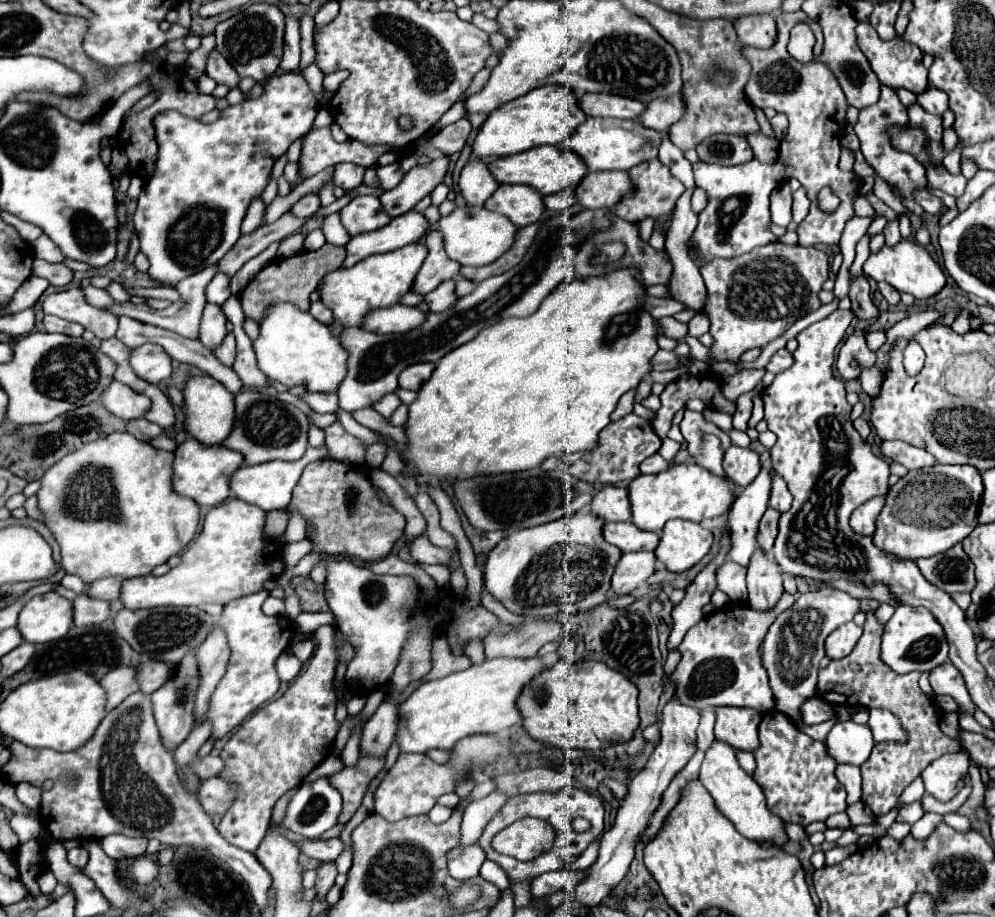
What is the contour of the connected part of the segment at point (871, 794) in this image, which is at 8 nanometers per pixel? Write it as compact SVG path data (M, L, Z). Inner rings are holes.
M875 611L865 613L865 625L863 625L863 637L859 639L857 647L843 659L831 661L825 669L819 671L817 679L817 699L823 699L831 705L865 705L866 708L889 709L895 717L899 717L903 729L907 731L909 738L906 743L900 744L889 741L875 743L873 753L865 765L861 765L861 775L863 775L863 797L861 801L875 813L875 815L885 815L889 813L899 795L903 793L905 787L913 783L913 779L937 757L951 751L961 751L961 745L957 739L947 737L939 729L939 721L943 717L941 707L921 691L919 687L919 675L917 671L899 675L889 665L881 661L881 635L883 635L883 625L877 621Z

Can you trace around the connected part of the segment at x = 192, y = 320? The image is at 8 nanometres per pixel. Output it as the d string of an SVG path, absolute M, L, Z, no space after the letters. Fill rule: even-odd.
M215 263L215 265L209 265L207 269L195 273L195 275L191 275L191 277L187 277L187 279L183 279L183 281L175 287L175 289L179 291L179 295L181 295L179 301L171 303L171 305L169 305L167 309L163 309L163 311L149 309L147 305L133 305L133 303L129 303L129 301L125 301L125 303L113 303L113 305L107 307L107 311L113 313L113 315L117 315L117 317L127 315L127 317L137 319L137 321L141 321L141 323L157 325L157 327L175 331L175 333L179 333L179 335L183 335L183 337L197 339L197 337L199 337L199 321L201 321L201 313L203 313L203 307L205 307L205 303L207 303L207 299L205 299L205 287L209 285L209 281L211 281L211 277L213 277L215 273L217 273L217 263Z

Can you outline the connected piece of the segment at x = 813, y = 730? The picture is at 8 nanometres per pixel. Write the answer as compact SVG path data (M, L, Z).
M800 718L797 727L799 727L803 733L807 733L811 739L823 741L823 739L825 739L825 733L829 733L829 729L831 729L833 723L835 723L835 721L827 721L827 723L819 723L819 725L805 725Z

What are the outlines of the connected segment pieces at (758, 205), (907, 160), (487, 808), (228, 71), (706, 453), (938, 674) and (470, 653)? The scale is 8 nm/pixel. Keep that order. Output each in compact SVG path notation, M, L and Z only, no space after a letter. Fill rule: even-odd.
M781 13L777 19L777 39L769 49L757 49L757 47L741 47L743 57L751 63L751 77L745 85L745 93L751 101L751 105L771 105L777 113L785 113L789 119L789 131L785 135L785 141L781 141L779 157L775 163L765 165L757 159L737 165L737 167L725 167L717 163L693 163L695 173L695 185L705 189L707 193L707 207L699 213L699 225L693 233L693 241L697 243L701 255L705 259L717 259L717 257L737 257L743 253L749 253L755 247L767 245L777 241L773 233L767 233L769 225L769 195L771 191L787 181L789 177L795 177L806 189L811 201L808 215L797 228L798 243L801 246L837 245L843 233L845 223L853 217L853 201L859 197L859 177L855 173L845 173L839 169L839 151L841 151L841 131L847 125L845 113L847 113L847 97L843 95L841 87L837 85L837 79L833 73L829 73L829 67L819 61L799 63L787 53L789 43L789 31L797 23L807 23L811 31L815 33L815 47L813 55L821 53L823 45L823 33L821 27L805 17L805 13ZM829 185L839 197L841 207L827 215L817 209L817 191L821 187Z
M881 85L881 97L875 105L869 105L865 109L859 111L859 121L855 125L855 133L861 141L861 153L865 155L865 161L877 171L877 175L881 175L889 185L897 185L901 189L901 193L905 195L903 203L909 211L913 211L915 215L921 215L923 209L913 201L913 189L915 187L925 187L925 169L921 169L921 165L913 159L913 155L909 157L909 153L897 151L889 145L889 139L885 135L885 129L891 123L901 123L907 121L907 107L899 101L897 93L893 89L889 89L887 85Z
M491 793L485 799L473 801L465 807L463 811L463 823L461 823L461 847L453 849L449 853L449 857L457 857L457 853L461 853L463 847L469 847L473 843L477 843L477 837L481 837L481 829L485 827L485 821L489 821L489 817L493 817L493 813L497 813L497 809L501 809L501 805L507 799L503 797L503 793Z
M211 51L211 55L209 55L209 61L207 61L207 75L213 79L213 81L217 81L217 83L221 83L221 85L227 85L229 89L235 89L237 85L239 85L239 75L237 75L237 71L225 61L225 57L221 57L221 53L217 53L217 51Z
M685 409L685 417L681 421L681 433L689 443L689 453L695 457L695 463L709 469L711 473L723 475L721 457L725 449L731 445L731 439L719 427L707 423L701 413Z
M951 661L933 669L929 675L929 681L931 681L935 695L951 695L959 707L963 707L969 713L975 711L971 697L969 697L969 691L965 687L965 679L963 679L961 671Z
M479 641L469 643L465 647L465 655L471 659L471 663L481 663L485 659L485 655L483 655L483 643L479 643Z

